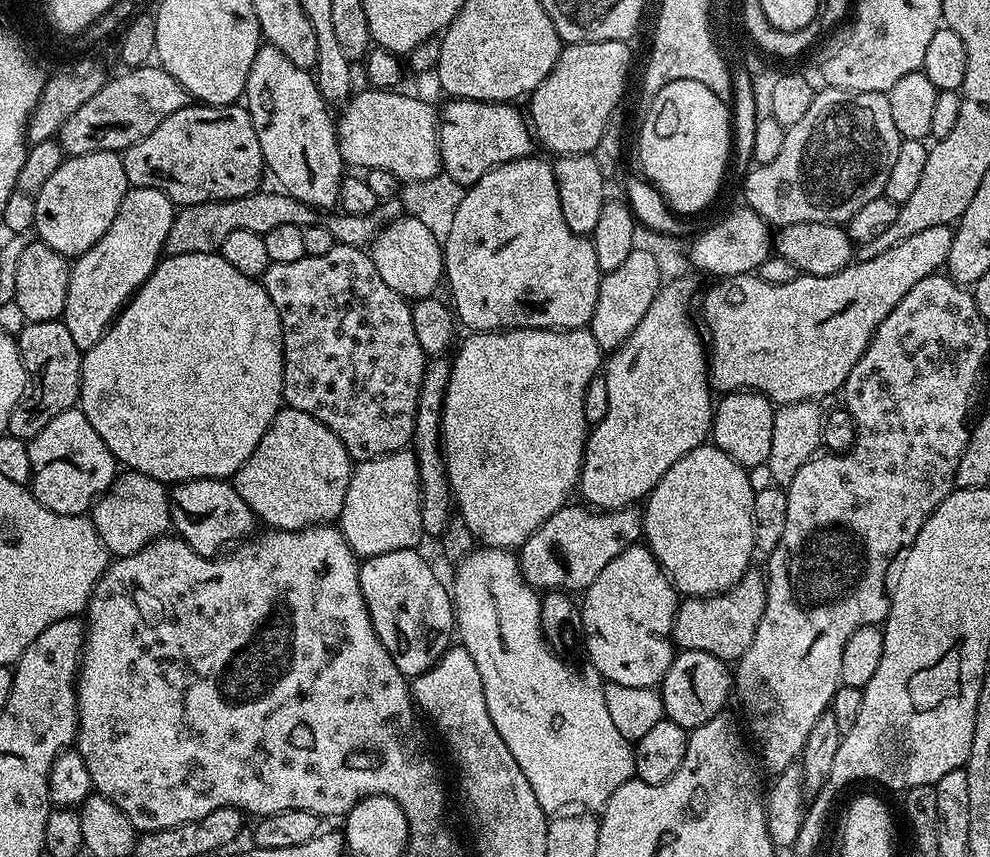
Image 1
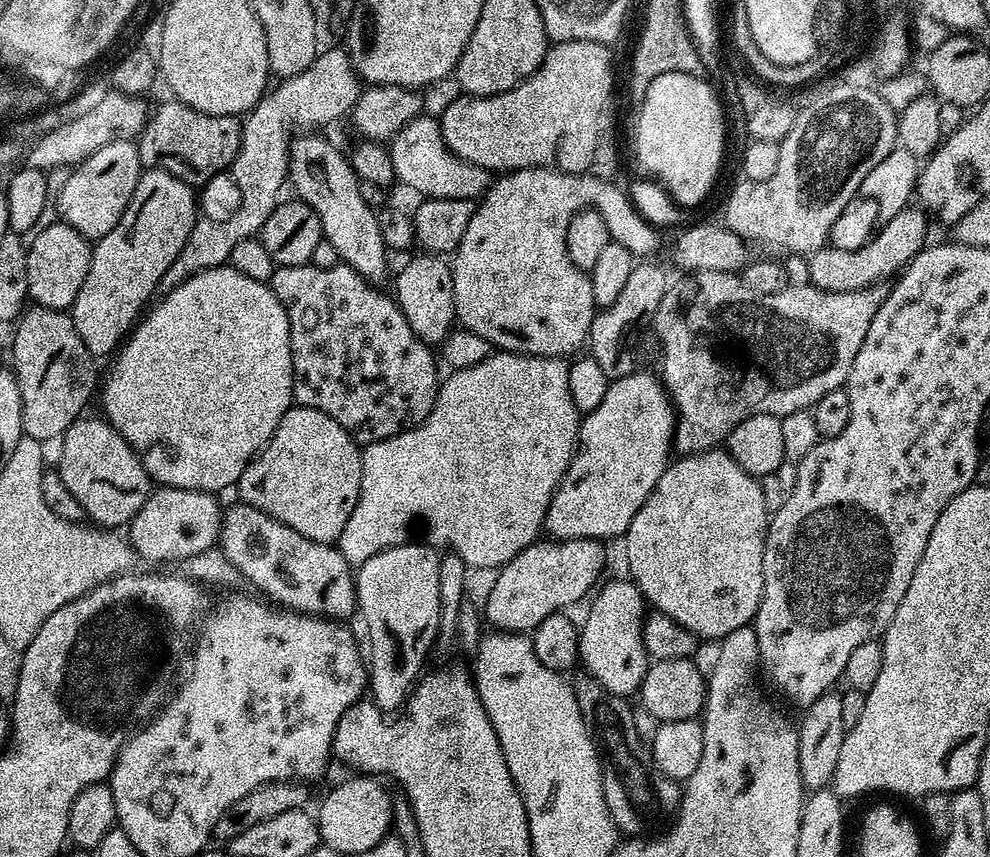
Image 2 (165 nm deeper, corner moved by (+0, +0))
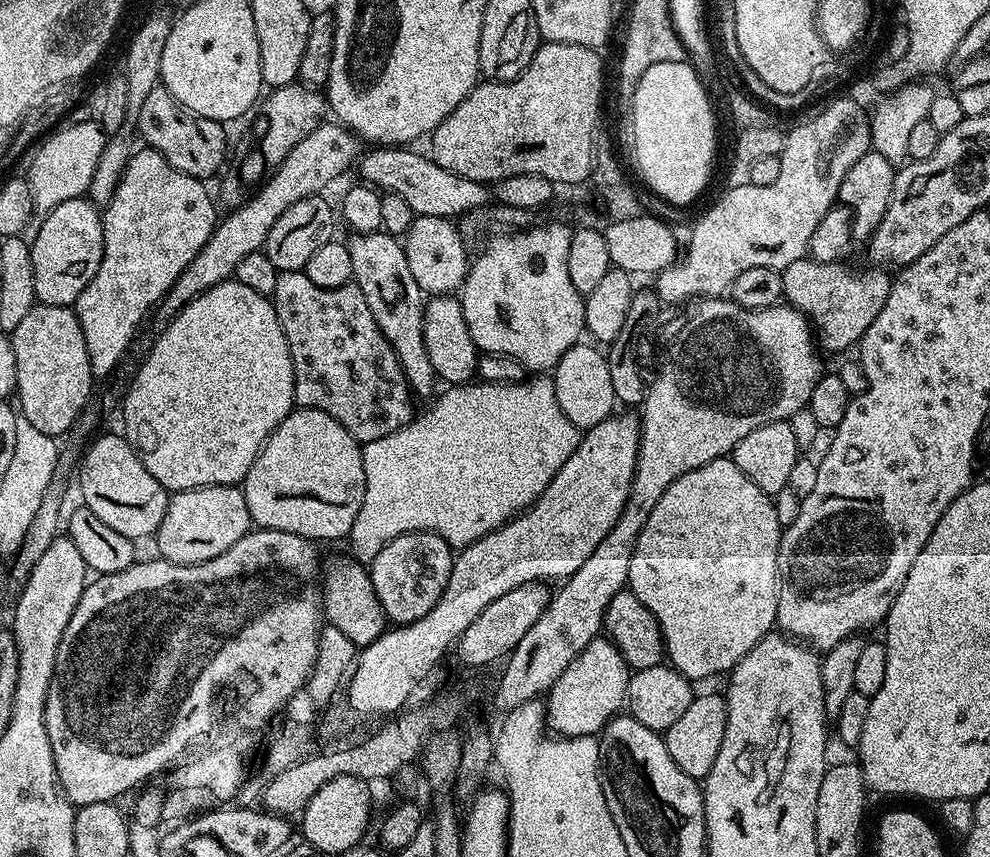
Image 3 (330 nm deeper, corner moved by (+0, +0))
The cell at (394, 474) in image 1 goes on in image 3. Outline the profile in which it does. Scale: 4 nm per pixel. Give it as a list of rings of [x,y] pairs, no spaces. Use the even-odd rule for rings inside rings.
[[[536,374],[531,378],[525,378],[525,380],[517,384],[469,382],[448,386],[443,390],[444,393],[441,391],[435,397],[435,400],[437,399],[436,405],[425,416],[417,415],[394,434],[363,445],[366,494],[362,498],[362,510],[358,510],[358,518],[354,518],[350,541],[352,540],[351,555],[365,566],[371,565],[372,559],[384,549],[385,544],[390,543],[394,538],[398,538],[402,534],[410,534],[411,532],[438,534],[444,539],[445,544],[451,544],[453,549],[456,550],[467,548],[469,544],[478,542],[494,529],[507,524],[513,516],[519,516],[525,508],[530,508],[535,500],[544,493],[546,486],[550,486],[550,482],[556,477],[558,470],[562,470],[562,466],[566,466],[566,458],[570,458],[570,454],[574,454],[574,450],[580,445],[581,429],[576,428],[574,422],[570,422],[570,418],[566,418],[566,414],[562,414],[562,406],[558,406],[556,391],[547,375]]]

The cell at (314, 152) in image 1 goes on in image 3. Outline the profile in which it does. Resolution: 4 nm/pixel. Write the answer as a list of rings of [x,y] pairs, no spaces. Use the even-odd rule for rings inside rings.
[[[383,230],[353,236],[356,237],[347,241],[352,280],[362,290],[362,298],[366,298],[366,306],[370,306],[374,322],[378,322],[378,330],[382,330],[386,342],[390,342],[413,397],[431,397],[437,391],[438,377],[434,366],[430,366],[430,354],[426,354],[426,342],[422,338],[426,296],[418,282],[414,282],[414,274],[410,274],[403,243]]]

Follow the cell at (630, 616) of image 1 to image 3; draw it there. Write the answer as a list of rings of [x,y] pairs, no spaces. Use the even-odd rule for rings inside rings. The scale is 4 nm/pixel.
[[[597,638],[562,670],[546,694],[546,728],[560,738],[596,736],[625,707],[630,669],[622,654],[607,638]]]

